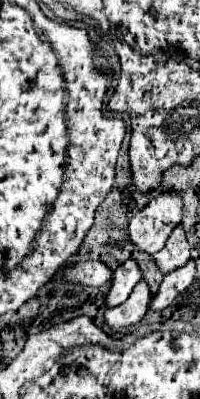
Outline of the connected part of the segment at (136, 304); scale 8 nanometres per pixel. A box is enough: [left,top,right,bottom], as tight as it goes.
[104,280,152,332]

